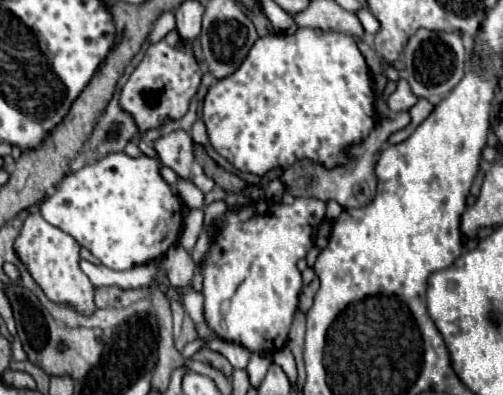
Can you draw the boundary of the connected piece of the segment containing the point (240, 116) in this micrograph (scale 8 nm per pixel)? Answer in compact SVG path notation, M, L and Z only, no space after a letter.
M299 27L295 35L273 33L261 37L251 47L245 63L229 79L221 79L209 87L203 121L215 151L245 173L265 175L269 169L289 167L289 163L303 157L333 159L333 155L341 155L345 143L361 139L377 123L369 65L351 35Z

